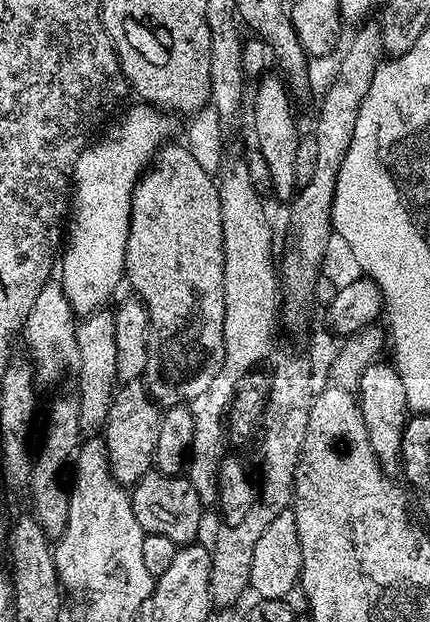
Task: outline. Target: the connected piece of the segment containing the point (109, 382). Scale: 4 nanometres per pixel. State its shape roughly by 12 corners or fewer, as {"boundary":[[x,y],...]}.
{"boundary":[[115,315],[76,322],[81,430],[103,430],[118,385]]}

